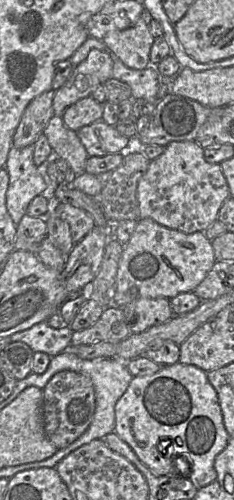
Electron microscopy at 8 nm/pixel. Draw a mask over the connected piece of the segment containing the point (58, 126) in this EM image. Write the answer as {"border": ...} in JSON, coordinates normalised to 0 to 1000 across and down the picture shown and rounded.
{"border":[[[231,230],[184,268],[209,280],[226,310],[286,322],[325,352],[363,344],[363,330],[380,316],[372,300],[329,264],[282,250],[265,232]]]}

